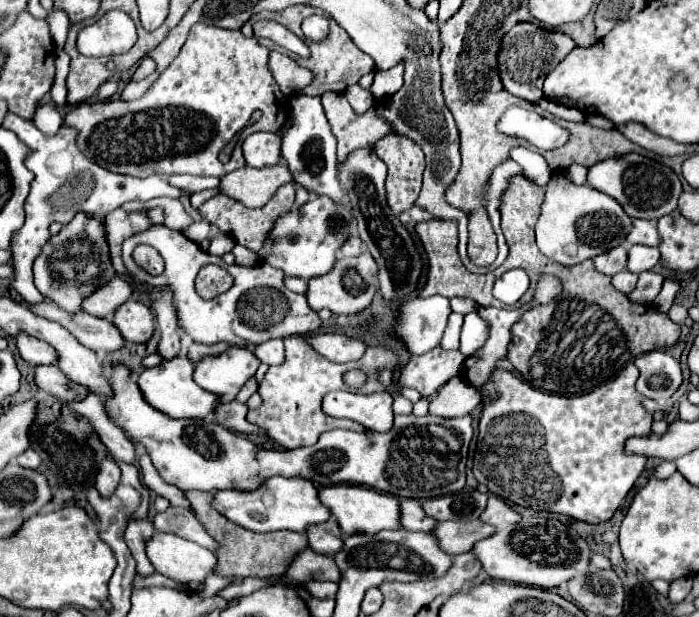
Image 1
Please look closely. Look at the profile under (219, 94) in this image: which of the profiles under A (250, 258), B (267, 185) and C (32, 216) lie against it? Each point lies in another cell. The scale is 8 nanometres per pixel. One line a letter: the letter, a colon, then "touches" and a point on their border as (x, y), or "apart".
A: apart
B: touches (233, 170)
C: touches (105, 167)

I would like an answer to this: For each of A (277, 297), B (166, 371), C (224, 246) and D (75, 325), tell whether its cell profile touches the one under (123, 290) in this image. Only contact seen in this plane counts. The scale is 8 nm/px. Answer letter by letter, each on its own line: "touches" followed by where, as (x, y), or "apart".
A: touches (131, 284)
B: apart
C: apart
D: touches (96, 315)

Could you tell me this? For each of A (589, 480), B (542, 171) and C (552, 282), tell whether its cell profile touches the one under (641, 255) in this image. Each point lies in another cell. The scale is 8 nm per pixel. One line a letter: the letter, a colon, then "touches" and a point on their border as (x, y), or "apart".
A: apart
B: apart
C: apart

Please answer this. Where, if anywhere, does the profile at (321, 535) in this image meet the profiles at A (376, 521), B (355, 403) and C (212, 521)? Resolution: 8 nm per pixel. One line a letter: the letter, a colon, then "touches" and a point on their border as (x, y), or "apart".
A: touches (338, 524)
B: apart
C: touches (307, 540)

